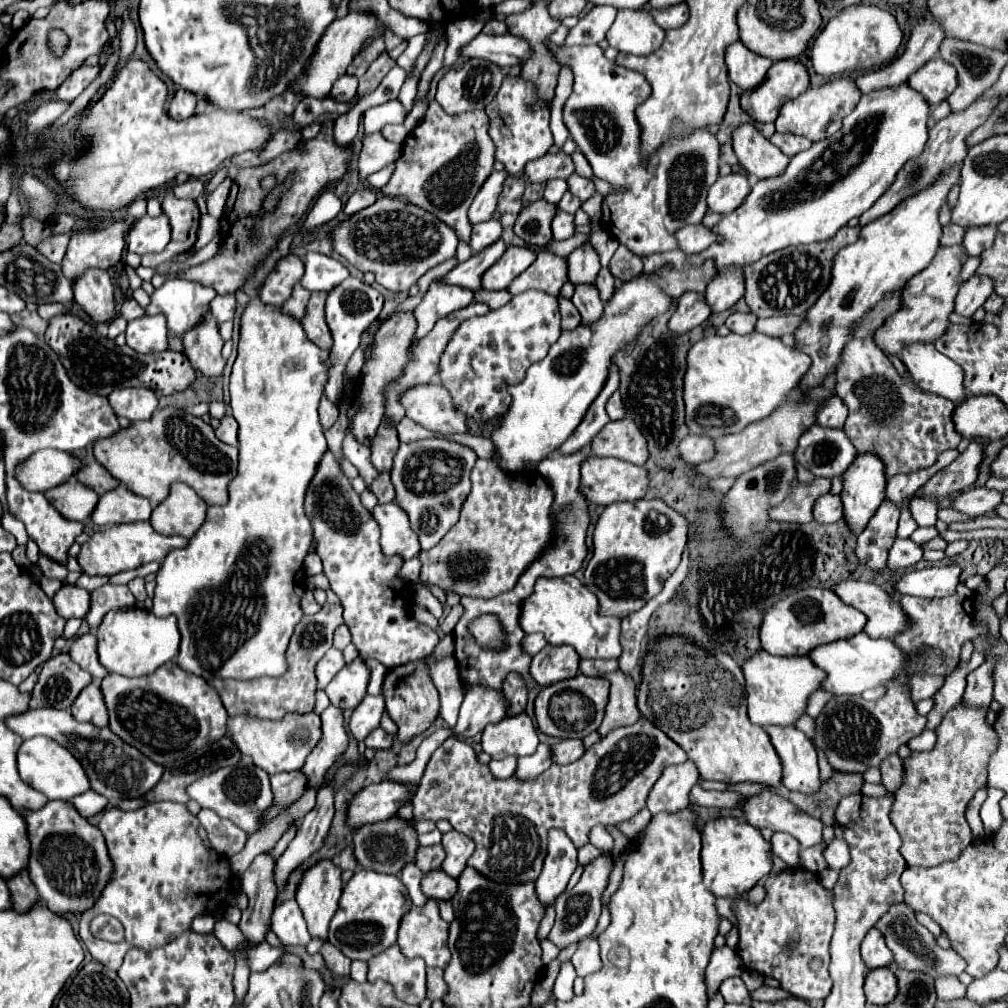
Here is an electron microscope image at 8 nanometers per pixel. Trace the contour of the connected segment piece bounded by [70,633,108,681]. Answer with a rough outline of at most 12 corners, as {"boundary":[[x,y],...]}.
{"boundary":[[96,635],[74,639],[72,661],[96,681],[108,671],[96,655]]}

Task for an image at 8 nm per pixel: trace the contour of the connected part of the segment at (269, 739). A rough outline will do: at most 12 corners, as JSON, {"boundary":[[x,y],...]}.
{"boundary":[[320,715],[228,719],[228,737],[270,775],[298,771]]}

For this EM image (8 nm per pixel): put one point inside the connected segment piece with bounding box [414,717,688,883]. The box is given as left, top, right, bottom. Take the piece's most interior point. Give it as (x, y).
(509, 821)

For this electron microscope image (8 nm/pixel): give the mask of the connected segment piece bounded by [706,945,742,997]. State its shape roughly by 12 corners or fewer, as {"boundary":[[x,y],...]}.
{"boundary":[[728,945],[712,951],[706,969],[708,995],[742,973],[742,959]]}

